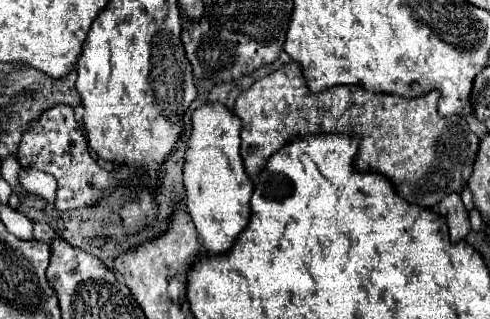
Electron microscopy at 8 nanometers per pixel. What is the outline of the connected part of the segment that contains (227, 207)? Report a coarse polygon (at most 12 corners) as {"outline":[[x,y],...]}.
{"outline":[[192,115],[186,207],[208,255],[250,221],[240,121]]}

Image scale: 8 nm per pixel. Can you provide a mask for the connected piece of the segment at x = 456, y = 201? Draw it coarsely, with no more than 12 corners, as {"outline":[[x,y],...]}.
{"outline":[[460,195],[438,203],[446,219],[450,241],[462,241],[470,231],[468,211]]}

